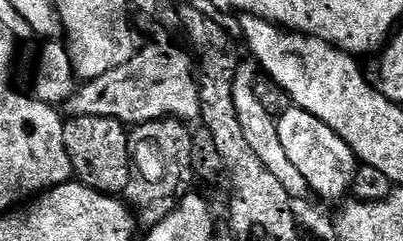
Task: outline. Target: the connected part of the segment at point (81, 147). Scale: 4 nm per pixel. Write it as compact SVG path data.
M69 116L64 122L64 138L66 139L66 151L70 155L75 180L79 181L81 185L88 185L92 189L97 189L99 193L123 194L133 170L128 154L129 132L129 126L123 125L118 119Z

